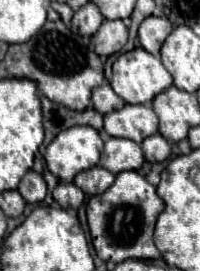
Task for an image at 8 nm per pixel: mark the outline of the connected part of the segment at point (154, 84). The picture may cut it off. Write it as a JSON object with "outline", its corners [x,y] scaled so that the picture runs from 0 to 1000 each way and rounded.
{"outline":[[[720,177],[600,199],[570,244],[550,317],[640,384],[750,384],[790,339],[860,317],[860,280],[800,214]]]}

